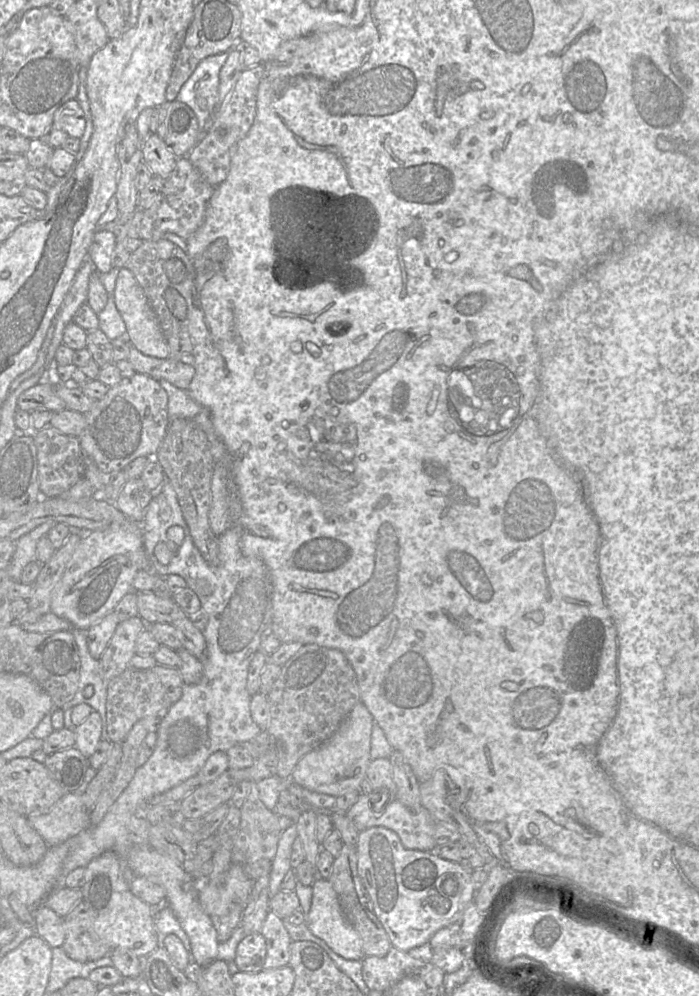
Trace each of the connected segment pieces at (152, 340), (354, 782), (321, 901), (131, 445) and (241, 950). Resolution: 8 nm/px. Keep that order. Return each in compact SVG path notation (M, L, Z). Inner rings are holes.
M127 268L119 269L114 290L115 305L126 325L126 339L140 352L155 358L168 358L169 346L163 335L155 312L153 311L143 289L133 273Z
M361 702L356 704L342 721L335 733L318 748L305 754L292 772L292 780L311 791L338 796L359 790L371 761L371 734L374 719Z
M318 878L311 889L311 906L304 924L341 957L362 960L364 953L360 935L344 916L332 884Z
M136 373L130 378L123 378L118 384L109 387L105 396L94 401L92 408L85 415L85 429L78 437L88 459L104 474L122 471L139 457L153 457L161 445L170 417L168 414L168 394L160 382L149 375Z
M261 933L248 934L237 946L234 965L240 972L259 972L263 969L266 952L266 942Z

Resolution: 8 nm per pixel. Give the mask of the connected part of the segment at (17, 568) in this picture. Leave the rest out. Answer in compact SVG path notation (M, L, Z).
M45 522L14 542L15 552L7 568L7 575L10 578L19 580L25 566L36 561L36 546L39 539L46 536L55 524L56 523Z

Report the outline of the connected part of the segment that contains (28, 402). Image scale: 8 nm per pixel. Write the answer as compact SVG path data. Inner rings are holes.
M40 382L21 393L17 400L17 409L28 412L34 410L57 412L66 409L66 405L56 394L53 384Z

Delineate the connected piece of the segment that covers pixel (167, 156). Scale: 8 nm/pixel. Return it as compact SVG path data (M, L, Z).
M151 134L142 146L143 162L154 176L166 179L176 166L177 156L156 134Z

